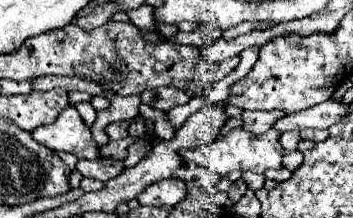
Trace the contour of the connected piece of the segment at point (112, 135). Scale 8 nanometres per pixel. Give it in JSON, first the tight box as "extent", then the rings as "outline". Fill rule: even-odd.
{"extent":[105,122,129,140],"outline":[[[111,122],[109,126],[105,126],[105,134],[109,136],[109,140],[121,140],[127,136],[127,126],[129,122]]]}

